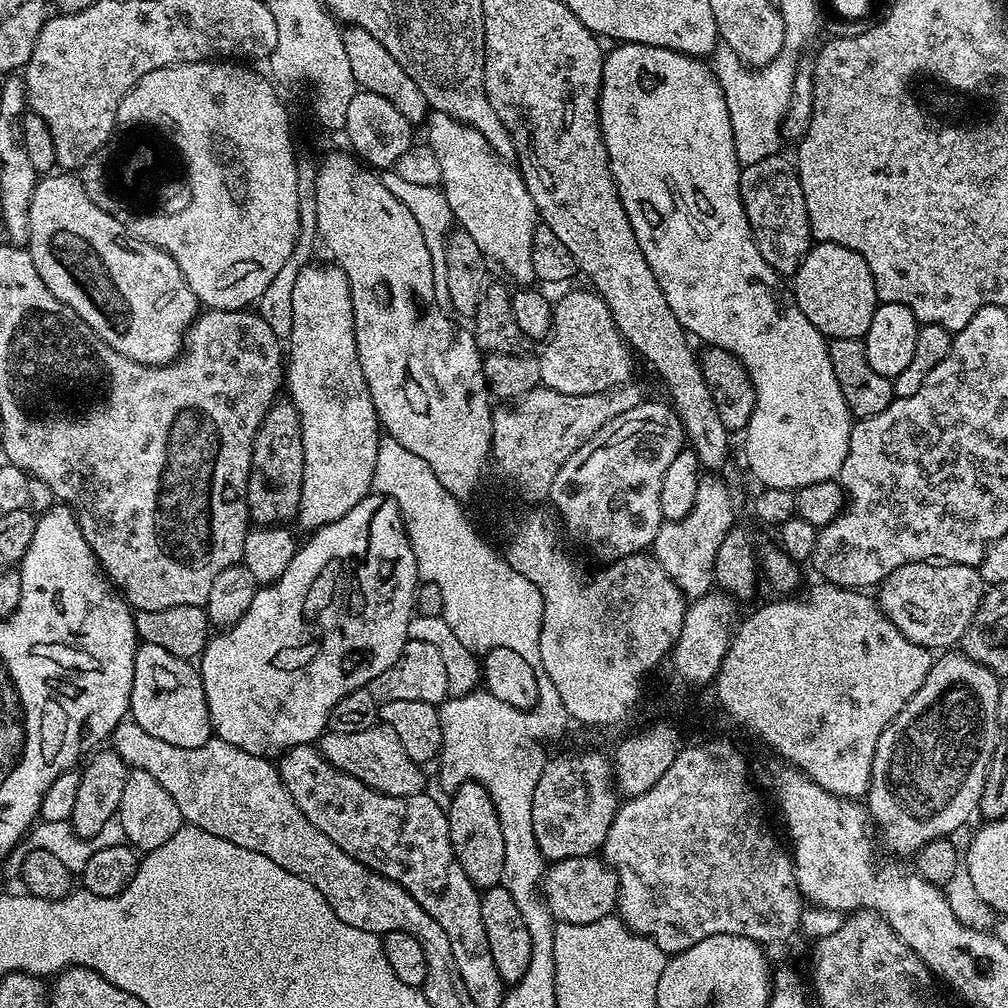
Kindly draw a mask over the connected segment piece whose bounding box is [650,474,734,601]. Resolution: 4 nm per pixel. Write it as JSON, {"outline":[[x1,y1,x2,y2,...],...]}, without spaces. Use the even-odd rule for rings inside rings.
{"outline":[[706,475,699,477,696,496,688,513,677,521,664,521,650,549,667,576,689,601,697,600,713,589,717,552,731,533,734,520,734,502,729,488,724,481,714,477,717,475]]}

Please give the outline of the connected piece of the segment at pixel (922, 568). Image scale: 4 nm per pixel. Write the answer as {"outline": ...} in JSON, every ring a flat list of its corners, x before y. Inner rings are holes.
{"outline":[[924,561,896,568,894,574,888,575,879,585,876,601,884,616,908,641,929,650,937,650,936,648,946,650,949,649,946,647,956,642,958,644,967,635,968,626,985,591,985,582,980,576,979,569,973,565]]}

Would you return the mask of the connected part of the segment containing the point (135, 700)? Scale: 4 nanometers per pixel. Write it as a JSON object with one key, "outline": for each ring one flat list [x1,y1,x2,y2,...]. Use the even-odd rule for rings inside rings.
{"outline":[[141,643,134,658,134,686,128,703,131,719,136,721,146,734,162,738,170,746,197,748,214,733,206,706,206,690,202,686,199,671,189,661,174,658,162,646]]}

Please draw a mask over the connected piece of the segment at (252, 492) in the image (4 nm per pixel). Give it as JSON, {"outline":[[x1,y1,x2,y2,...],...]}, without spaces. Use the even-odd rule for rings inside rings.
{"outline":[[279,399,272,404,256,432,252,447,252,469,248,475,248,514,256,526,284,526,297,519,302,486,301,420,290,400]]}

